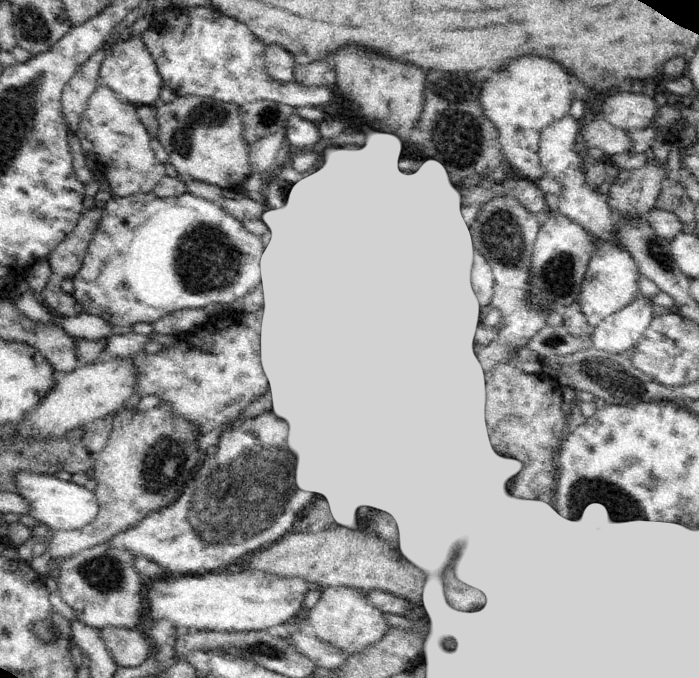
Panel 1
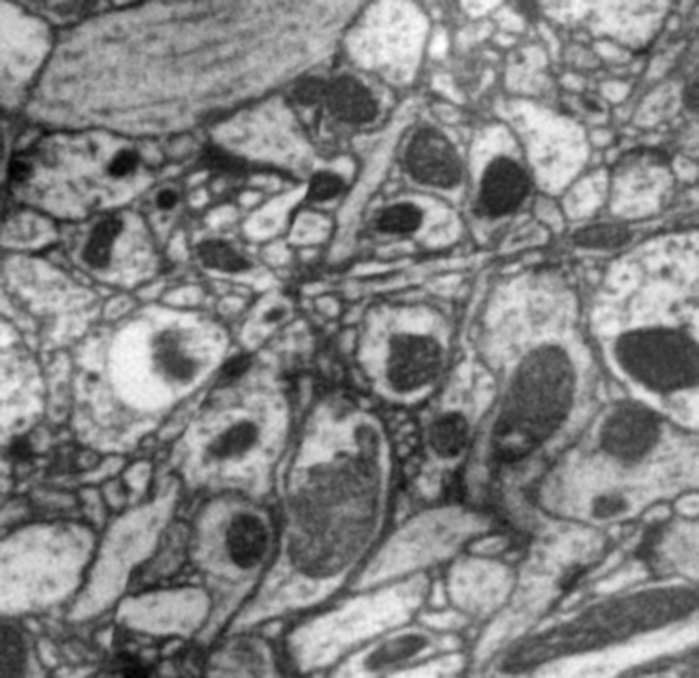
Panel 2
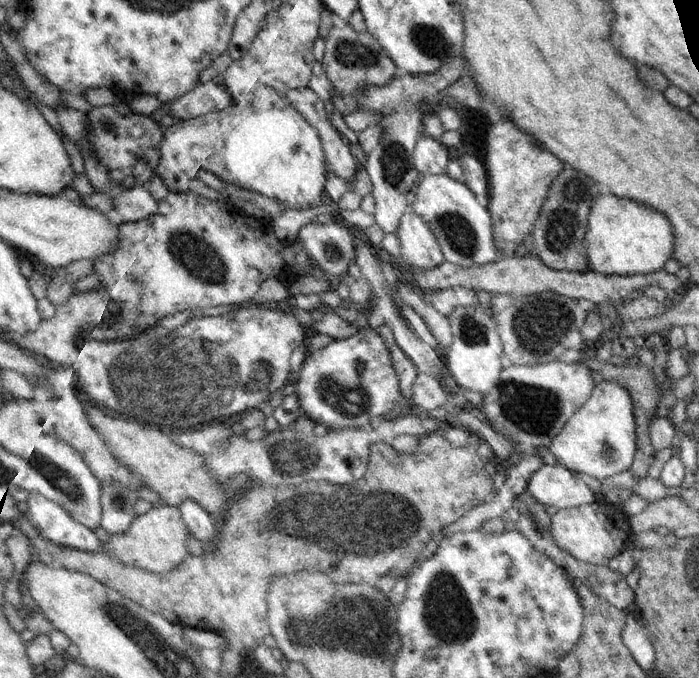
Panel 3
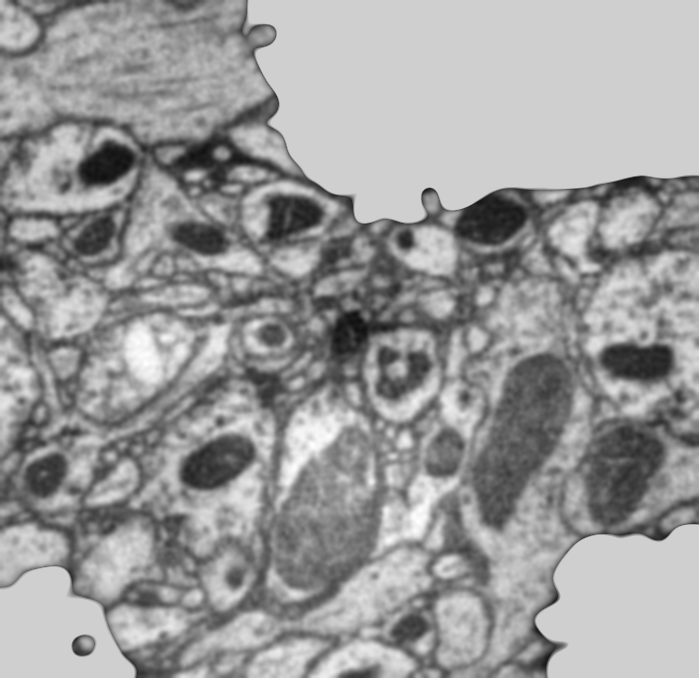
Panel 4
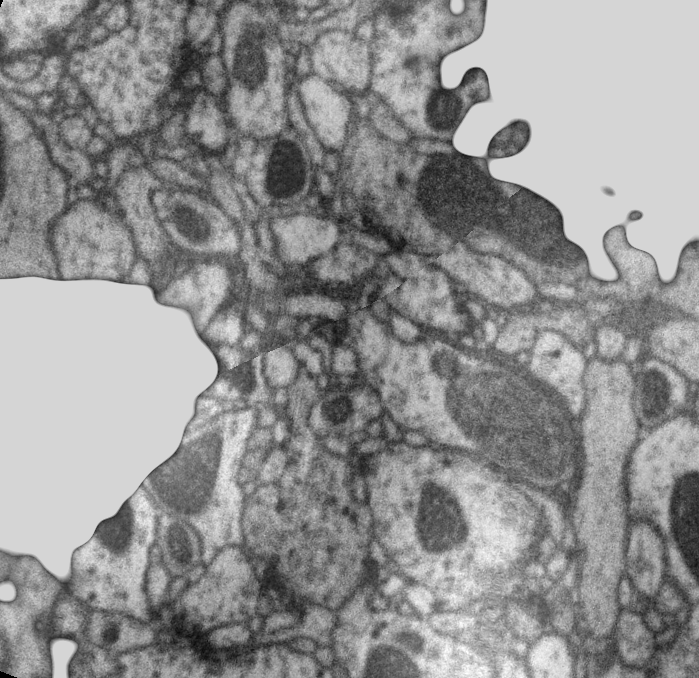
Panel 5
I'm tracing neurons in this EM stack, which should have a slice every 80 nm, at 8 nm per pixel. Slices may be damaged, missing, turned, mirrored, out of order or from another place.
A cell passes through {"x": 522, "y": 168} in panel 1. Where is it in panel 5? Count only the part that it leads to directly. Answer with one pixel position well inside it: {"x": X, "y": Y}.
{"x": 95, "y": 250}

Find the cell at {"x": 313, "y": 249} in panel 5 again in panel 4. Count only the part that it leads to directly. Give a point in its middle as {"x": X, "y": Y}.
{"x": 424, "y": 247}

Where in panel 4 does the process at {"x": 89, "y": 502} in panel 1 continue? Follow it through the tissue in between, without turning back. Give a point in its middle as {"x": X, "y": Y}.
{"x": 129, "y": 627}

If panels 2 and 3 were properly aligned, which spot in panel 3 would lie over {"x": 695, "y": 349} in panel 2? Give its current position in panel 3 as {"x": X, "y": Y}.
{"x": 470, "y": 647}

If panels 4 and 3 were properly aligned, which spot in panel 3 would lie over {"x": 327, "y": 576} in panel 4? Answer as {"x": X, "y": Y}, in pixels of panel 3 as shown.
{"x": 130, "y": 399}

